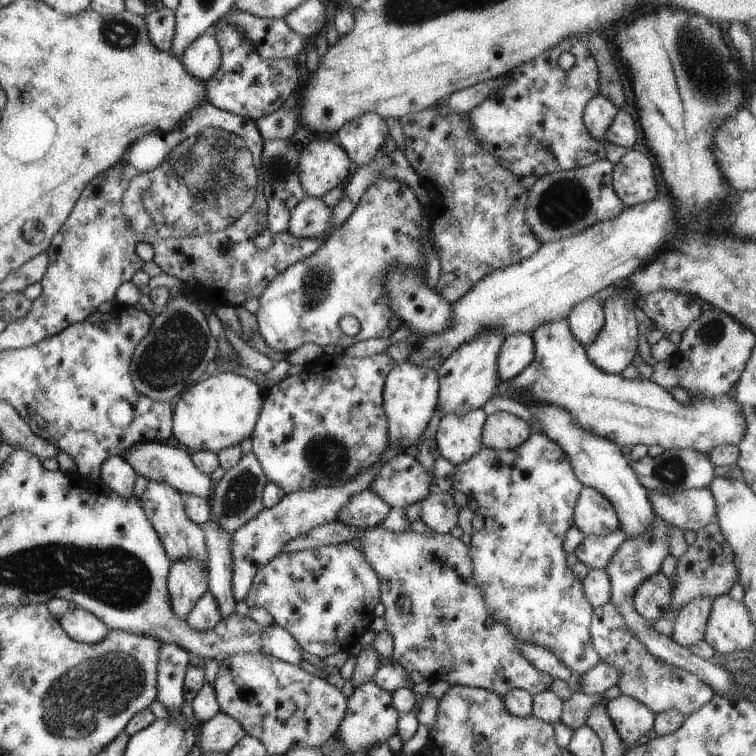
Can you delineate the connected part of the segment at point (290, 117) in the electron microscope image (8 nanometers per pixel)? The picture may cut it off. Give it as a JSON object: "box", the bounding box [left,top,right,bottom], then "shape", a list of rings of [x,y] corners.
{"box":[255,107,299,140],"shape":[[[279,107],[271,114],[255,120],[255,126],[257,126],[257,130],[259,130],[259,134],[264,140],[289,139],[299,126],[299,116],[297,114],[297,107]]]}

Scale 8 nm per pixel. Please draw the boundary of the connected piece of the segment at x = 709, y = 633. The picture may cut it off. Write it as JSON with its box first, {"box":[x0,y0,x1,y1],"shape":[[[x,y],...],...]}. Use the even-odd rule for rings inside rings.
{"box":[703,593,755,654],"shape":[[[727,593],[716,596],[711,602],[703,639],[713,648],[715,654],[718,652],[727,654],[735,650],[749,648],[755,642],[755,627],[745,605],[741,601],[733,600]]]}

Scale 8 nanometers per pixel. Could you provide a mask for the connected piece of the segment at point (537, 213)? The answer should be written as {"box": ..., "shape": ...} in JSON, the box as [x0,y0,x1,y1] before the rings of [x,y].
{"box":[523,158,624,244],"shape":[[[603,158],[582,167],[556,169],[536,178],[527,192],[523,216],[539,244],[573,236],[595,222],[615,218],[623,210],[624,204],[611,186],[612,170],[613,164]]]}

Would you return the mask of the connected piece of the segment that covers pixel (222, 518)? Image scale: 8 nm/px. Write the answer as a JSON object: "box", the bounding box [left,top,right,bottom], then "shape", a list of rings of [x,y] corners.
{"box":[209,452,267,534],"shape":[[[247,452],[241,455],[241,460],[224,471],[223,476],[217,482],[209,497],[210,515],[217,518],[219,526],[231,534],[250,518],[253,518],[264,506],[262,505],[262,488],[267,482],[263,469],[255,455]]]}

